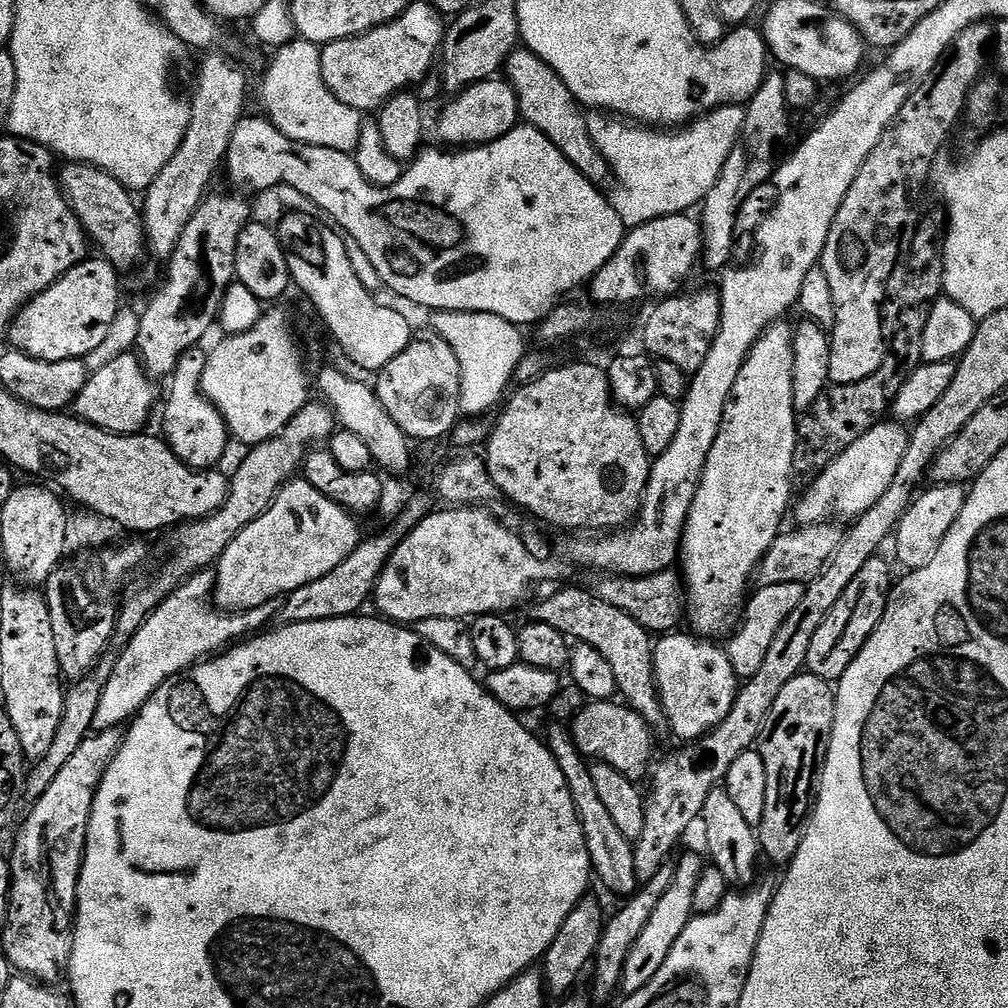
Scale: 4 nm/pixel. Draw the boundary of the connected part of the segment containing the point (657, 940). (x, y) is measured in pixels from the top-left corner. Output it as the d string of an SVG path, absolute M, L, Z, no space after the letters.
M688 852L680 861L675 861L676 873L670 882L670 890L662 894L654 914L650 914L650 922L646 922L646 930L638 934L638 942L634 942L630 955L626 958L620 983L620 992L624 996L633 996L638 990L642 990L642 986L646 986L646 982L650 982L650 978L654 978L658 970L662 970L662 962L666 962L666 954L670 954L678 934L682 934L682 930L686 930L691 922L694 915L694 886L698 886L698 878L702 878L706 867L705 857L701 853L700 856L696 852Z

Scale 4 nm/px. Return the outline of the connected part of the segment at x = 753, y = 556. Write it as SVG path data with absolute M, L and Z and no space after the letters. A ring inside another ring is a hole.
M786 323L771 324L758 338L758 342L754 342L742 370L738 370L738 382L734 382L734 390L728 396L718 438L714 438L714 446L710 446L704 473L680 539L678 568L682 573L686 597L686 624L700 638L727 637L739 625L746 604L746 593L749 591L748 580L750 584L760 566L760 559L780 535L780 523L787 512L789 515L794 500L792 459L798 413L794 406L792 378L794 328L791 323Z

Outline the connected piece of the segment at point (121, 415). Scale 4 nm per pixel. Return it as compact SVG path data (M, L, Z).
M127 354L115 358L108 366L89 375L86 386L82 386L75 400L75 415L95 428L118 436L139 433L156 404L156 388L152 384L155 384L153 377L145 372L139 356Z

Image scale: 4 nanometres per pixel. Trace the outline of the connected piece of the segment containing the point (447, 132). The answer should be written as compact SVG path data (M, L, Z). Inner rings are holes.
M493 78L481 84L471 84L463 92L453 95L444 108L436 132L444 146L479 146L502 138L521 119L518 98L507 79ZM456 144L456 145L452 145Z

